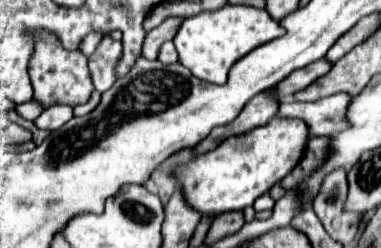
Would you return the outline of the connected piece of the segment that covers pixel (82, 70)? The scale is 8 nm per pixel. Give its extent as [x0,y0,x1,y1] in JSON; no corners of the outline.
[29,29,93,109]

